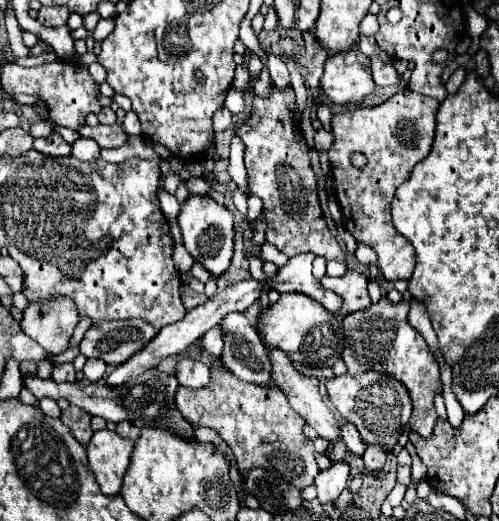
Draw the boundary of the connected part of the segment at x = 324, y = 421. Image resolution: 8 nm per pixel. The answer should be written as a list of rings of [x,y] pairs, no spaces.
[[[268,347],[268,359],[272,363],[272,381],[284,391],[284,395],[288,397],[292,409],[302,415],[306,419],[308,425],[312,425],[316,429],[316,433],[328,441],[336,441],[340,437],[340,429],[338,429],[338,423],[334,419],[334,413],[332,409],[328,407],[328,403],[324,403],[324,397],[320,395],[318,391],[318,379],[316,377],[308,377],[308,375],[302,375],[300,371],[296,371],[294,363],[290,361],[290,357],[282,351],[282,349],[276,349],[276,347]]]

